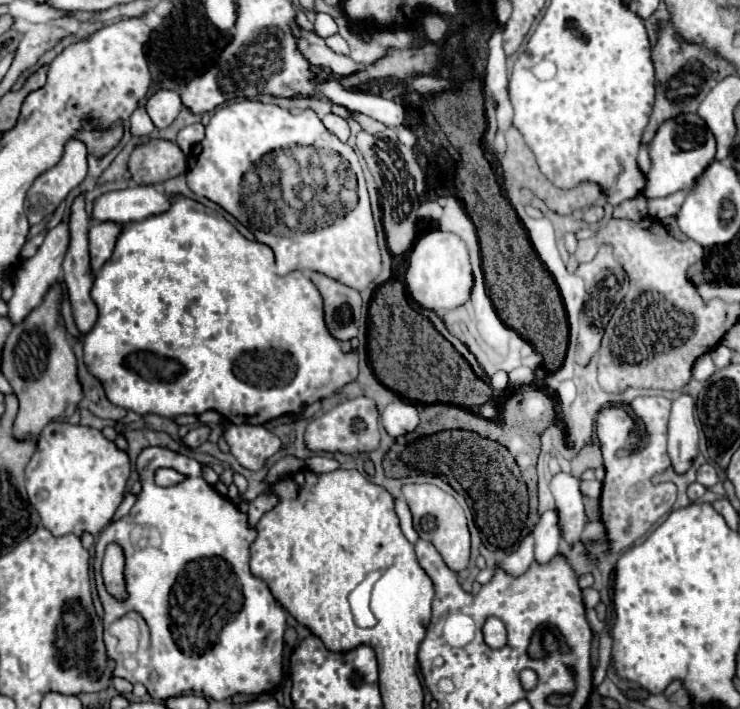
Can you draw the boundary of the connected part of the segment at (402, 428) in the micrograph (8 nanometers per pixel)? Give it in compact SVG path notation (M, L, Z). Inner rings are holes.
M393 401L381 413L381 423L391 437L399 437L411 433L419 425L419 411L413 403Z

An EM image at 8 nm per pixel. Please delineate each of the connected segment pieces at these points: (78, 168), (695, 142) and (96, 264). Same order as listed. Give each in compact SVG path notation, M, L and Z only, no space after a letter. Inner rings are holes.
M69 139L65 143L65 151L63 151L63 157L59 159L59 163L55 167L47 169L43 175L39 175L35 179L35 183L31 185L31 189L27 191L25 213L27 213L29 223L31 225L41 223L47 215L51 215L61 205L61 201L69 195L69 191L73 187L77 187L85 179L85 173L87 173L87 149L85 149L85 145L81 141Z
M679 115L675 119L665 121L657 135L653 137L649 145L649 157L651 157L651 171L645 175L647 197L669 197L677 191L691 191L697 183L697 179L703 175L703 171L715 161L715 137L711 135L707 123L695 115Z
M95 223L89 227L89 255L91 255L91 273L93 275L111 257L119 231L121 231L121 227L115 223Z

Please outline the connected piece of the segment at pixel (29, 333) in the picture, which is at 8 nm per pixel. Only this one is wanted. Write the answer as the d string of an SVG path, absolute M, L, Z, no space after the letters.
M53 285L43 303L33 309L21 325L13 327L3 349L1 371L19 399L19 413L13 427L13 435L17 441L39 435L43 427L57 417L71 417L79 401L83 399L71 341L67 339L65 327L59 325L59 305L61 289Z

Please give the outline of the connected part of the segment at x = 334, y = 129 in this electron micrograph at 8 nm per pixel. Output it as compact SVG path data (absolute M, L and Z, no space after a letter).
M327 113L327 115L323 117L323 125L325 125L333 135L337 135L343 143L347 143L347 139L349 139L349 125L347 125L347 121L345 121L343 117L337 117L337 115L333 115L333 113Z

